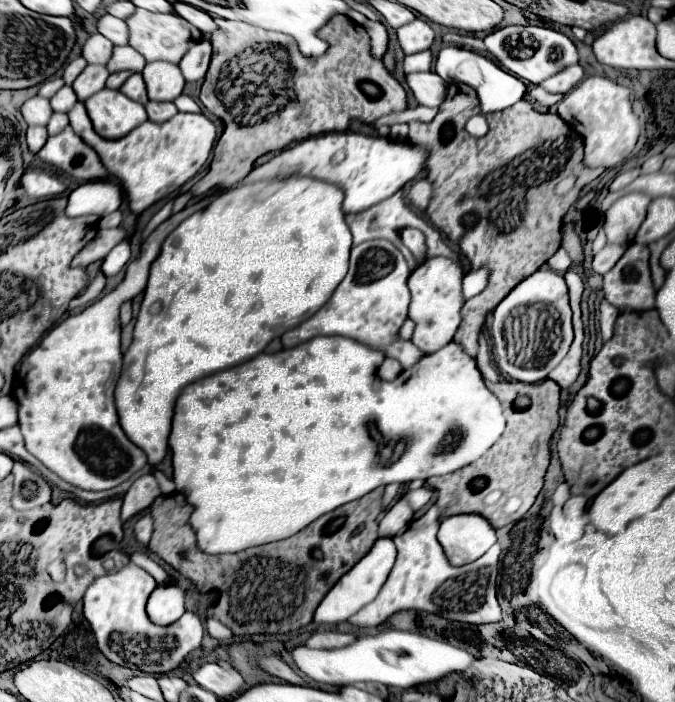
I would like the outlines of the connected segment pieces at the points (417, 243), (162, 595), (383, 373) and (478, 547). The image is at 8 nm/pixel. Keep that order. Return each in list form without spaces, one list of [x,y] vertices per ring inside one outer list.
[[[404,230],[402,232],[402,240],[406,244],[406,248],[410,248],[410,252],[414,254],[414,258],[418,260],[416,266],[424,264],[426,262],[426,242],[424,242],[424,234],[420,230]]]
[[[160,584],[148,598],[148,618],[154,624],[168,626],[184,614],[184,590],[176,584]]]
[[[386,358],[382,362],[382,366],[378,368],[378,376],[382,380],[394,380],[400,372],[402,372],[402,364],[398,360],[394,360],[394,358]]]
[[[460,514],[442,520],[438,540],[452,566],[478,560],[498,540],[492,524],[478,514]]]

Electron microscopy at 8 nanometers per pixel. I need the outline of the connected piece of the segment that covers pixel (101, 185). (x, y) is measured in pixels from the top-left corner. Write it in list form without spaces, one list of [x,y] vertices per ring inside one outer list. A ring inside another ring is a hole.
[[[112,180],[86,182],[68,196],[68,216],[108,216],[122,204],[122,188]]]

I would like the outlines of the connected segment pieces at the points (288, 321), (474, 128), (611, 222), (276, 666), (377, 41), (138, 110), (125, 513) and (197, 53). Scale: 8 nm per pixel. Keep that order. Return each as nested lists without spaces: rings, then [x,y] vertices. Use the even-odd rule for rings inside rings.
[[[300,176],[300,178],[280,180],[280,182],[256,182],[256,184],[242,186],[238,190],[232,190],[232,192],[216,198],[212,204],[208,204],[208,208],[204,208],[204,210],[192,214],[188,220],[184,220],[184,224],[180,224],[180,228],[176,228],[176,232],[172,236],[168,236],[168,240],[164,240],[164,248],[162,248],[160,256],[152,262],[152,272],[150,272],[148,286],[144,292],[142,308],[140,308],[140,314],[138,314],[138,320],[134,326],[134,340],[124,354],[122,376],[120,376],[120,380],[116,384],[116,392],[114,392],[120,426],[124,428],[126,436],[146,452],[150,466],[160,464],[168,452],[168,436],[172,430],[174,406],[176,406],[180,392],[188,384],[192,384],[200,378],[212,376],[214,372],[222,372],[222,370],[242,364],[246,360],[252,360],[254,356],[264,352],[264,348],[274,338],[280,338],[290,328],[300,326],[304,320],[314,316],[330,300],[330,296],[334,294],[334,290],[338,288],[338,284],[344,280],[344,276],[348,272],[348,260],[350,260],[350,248],[352,248],[352,234],[344,222],[342,200],[344,200],[344,192],[340,192],[334,184],[324,184],[322,180],[308,180],[308,178]],[[154,302],[162,302],[162,312],[152,316],[148,312],[148,308]]]
[[[448,46],[448,48],[442,48],[440,54],[438,54],[438,60],[436,60],[436,68],[440,78],[444,78],[446,82],[464,82],[468,86],[472,86],[478,94],[478,100],[480,100],[480,114],[470,118],[470,122],[466,124],[468,132],[472,136],[484,136],[486,134],[486,122],[484,122],[484,116],[490,114],[490,112],[500,112],[500,110],[506,110],[510,108],[512,104],[516,104],[518,100],[522,100],[522,96],[526,94],[526,86],[522,84],[522,80],[514,78],[512,74],[504,72],[502,68],[498,68],[494,62],[490,62],[488,58],[476,54],[476,52],[470,52],[470,50],[464,50],[464,48],[456,48],[456,46]]]
[[[632,192],[618,198],[606,210],[606,224],[604,232],[608,242],[614,244],[632,244],[640,224],[646,218],[646,210],[652,202],[652,196],[644,192]]]
[[[260,658],[258,662],[260,662],[260,666],[262,666],[266,672],[270,672],[270,674],[274,674],[274,676],[278,676],[278,678],[290,682],[290,684],[306,686],[306,680],[304,680],[298,672],[294,672],[286,662],[282,662],[280,658]]]
[[[350,10],[348,16],[350,16],[354,22],[358,22],[358,24],[362,24],[362,26],[366,28],[366,32],[368,32],[370,38],[372,38],[372,52],[374,52],[378,58],[382,58],[384,52],[386,52],[386,46],[388,46],[388,32],[386,32],[384,24],[372,22],[372,20],[364,18],[362,14],[358,14],[356,10]]]
[[[104,88],[90,96],[86,102],[86,112],[94,124],[94,130],[102,138],[122,138],[134,130],[140,122],[146,122],[146,110],[142,104],[130,100],[120,90]]]
[[[144,474],[134,480],[130,490],[124,494],[124,504],[122,504],[122,520],[132,518],[134,514],[142,512],[148,508],[162,492],[158,490],[158,484],[152,474]]]
[[[208,40],[190,46],[190,50],[184,54],[184,58],[178,64],[180,70],[184,72],[184,78],[188,78],[188,82],[196,82],[204,78],[210,64],[210,54],[212,54],[212,46]]]

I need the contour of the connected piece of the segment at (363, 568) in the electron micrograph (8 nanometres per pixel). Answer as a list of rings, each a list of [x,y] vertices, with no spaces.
[[[378,538],[376,544],[372,546],[372,550],[350,572],[346,572],[334,584],[334,588],[324,596],[324,600],[316,608],[314,622],[320,622],[320,624],[322,622],[324,624],[338,624],[338,622],[348,620],[352,614],[356,614],[364,604],[368,604],[370,600],[376,598],[376,594],[382,588],[382,582],[388,578],[388,572],[392,570],[394,560],[396,560],[396,546],[394,546],[392,538]]]

